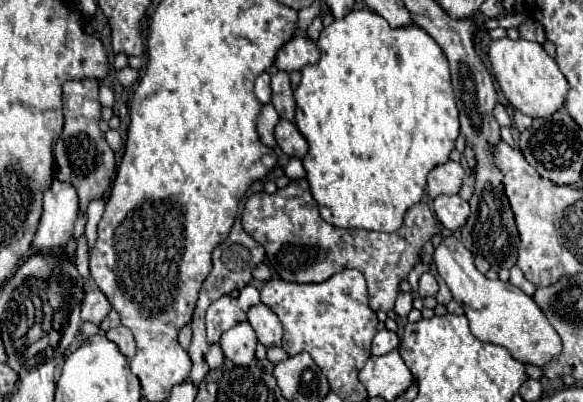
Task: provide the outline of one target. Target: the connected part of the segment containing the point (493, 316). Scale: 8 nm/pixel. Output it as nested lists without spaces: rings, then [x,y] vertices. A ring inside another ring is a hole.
[[[443,237],[441,245],[433,253],[433,261],[437,265],[437,273],[451,289],[453,299],[463,305],[471,333],[477,339],[501,345],[511,353],[513,359],[537,367],[547,365],[561,353],[561,337],[551,327],[537,303],[519,287],[513,287],[511,283],[503,283],[499,279],[491,281],[481,271],[477,271],[477,267],[473,265],[473,253],[467,251],[467,247],[463,247],[457,237]]]

